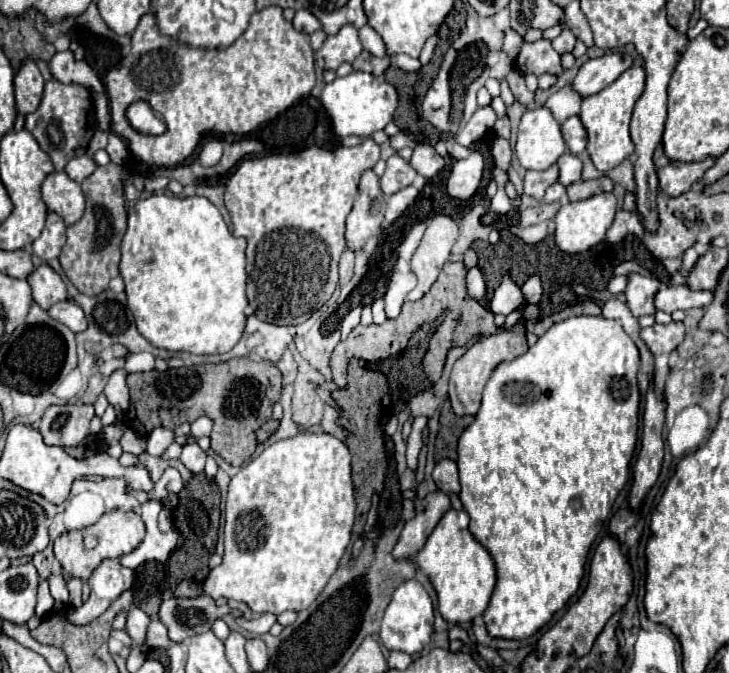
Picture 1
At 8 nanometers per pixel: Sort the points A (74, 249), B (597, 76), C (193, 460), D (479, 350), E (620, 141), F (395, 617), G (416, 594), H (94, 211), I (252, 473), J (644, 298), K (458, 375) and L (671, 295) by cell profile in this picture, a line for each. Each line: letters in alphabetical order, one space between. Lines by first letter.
A H
B
C
D K
E
F G
I
J
L

